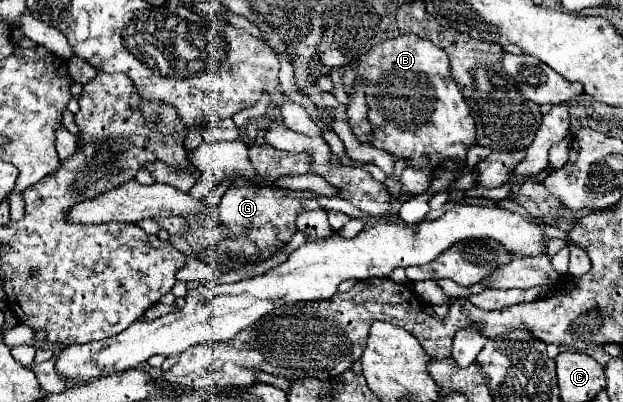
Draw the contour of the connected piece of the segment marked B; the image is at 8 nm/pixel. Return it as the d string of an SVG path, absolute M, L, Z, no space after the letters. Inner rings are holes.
M399 35L395 39L375 45L375 57L377 59L371 59L371 51L361 55L359 67L347 69L343 79L347 93L351 91L355 79L367 81L365 95L369 103L369 121L373 123L371 145L385 149L399 159L407 159L411 167L421 167L429 173L447 159L465 161L467 147L475 145L475 121L459 83L455 83L455 79L451 77L451 61L447 59L447 53L431 41L419 39L415 35Z

